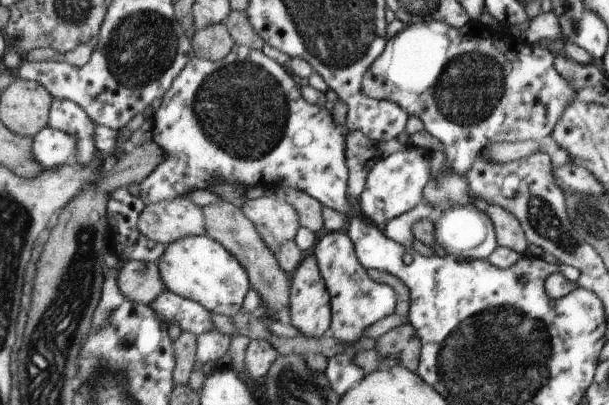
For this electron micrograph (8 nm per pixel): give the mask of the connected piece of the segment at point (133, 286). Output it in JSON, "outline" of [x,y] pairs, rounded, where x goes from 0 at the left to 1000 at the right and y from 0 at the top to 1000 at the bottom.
{"outline":[[[215,644],[194,664],[195,719],[215,743],[245,753],[266,726],[266,696],[255,644]]]}

